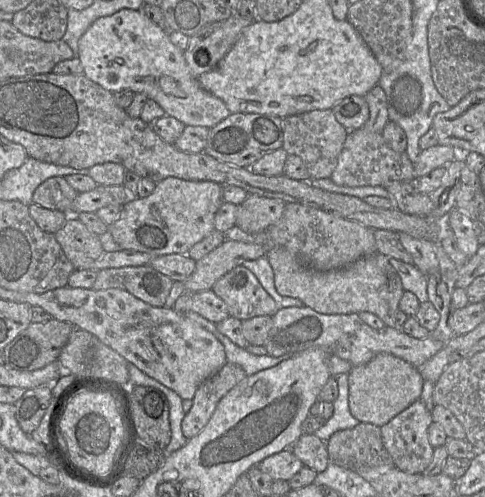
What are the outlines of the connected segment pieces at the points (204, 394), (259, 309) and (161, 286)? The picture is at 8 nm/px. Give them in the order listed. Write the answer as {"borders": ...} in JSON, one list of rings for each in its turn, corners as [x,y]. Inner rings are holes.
{"borders":[[[[227,362],[217,373],[200,384],[192,399],[192,407],[183,418],[183,435],[191,439],[209,422],[218,402],[234,386],[247,377],[238,365]]],[[[242,265],[219,279],[211,290],[224,301],[229,317],[240,321],[258,316],[273,317],[279,310],[256,276]]],[[[149,265],[103,269],[97,272],[92,290],[121,289],[150,306],[164,307],[172,281]]]]}

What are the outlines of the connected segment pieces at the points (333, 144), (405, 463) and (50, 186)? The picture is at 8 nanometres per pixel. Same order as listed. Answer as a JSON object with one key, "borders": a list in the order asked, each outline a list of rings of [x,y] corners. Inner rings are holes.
{"borders":[[[[332,109],[313,110],[282,118],[282,131],[282,148],[288,154],[297,155],[302,159],[310,179],[330,178],[349,132],[337,121]]],[[[426,394],[423,399],[416,400],[380,427],[386,450],[395,466],[403,472],[409,474],[424,472],[432,460],[434,447],[429,442],[428,429],[433,423],[431,411],[434,405],[436,404],[432,403]]],[[[65,177],[46,179],[34,191],[32,202],[43,208],[69,212],[78,192],[69,185]]]]}

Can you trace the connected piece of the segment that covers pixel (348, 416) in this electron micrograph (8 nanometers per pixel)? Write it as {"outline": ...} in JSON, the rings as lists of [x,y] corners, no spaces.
{"outline":[[[348,373],[340,374],[336,377],[338,384],[338,396],[333,401],[333,415],[326,420],[325,424],[313,434],[327,442],[333,433],[338,430],[351,429],[360,422],[350,412],[349,409],[349,385]]]}

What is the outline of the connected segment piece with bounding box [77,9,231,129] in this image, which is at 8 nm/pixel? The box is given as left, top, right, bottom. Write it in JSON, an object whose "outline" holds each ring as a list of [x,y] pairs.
{"outline":[[[121,9],[95,20],[79,39],[77,57],[83,66],[83,74],[88,79],[112,93],[131,90],[146,94],[159,104],[165,115],[176,118],[185,126],[204,126],[211,129],[231,114],[220,98],[201,87],[198,78],[187,65],[184,52],[170,41],[168,30],[156,25],[142,10]]]}

